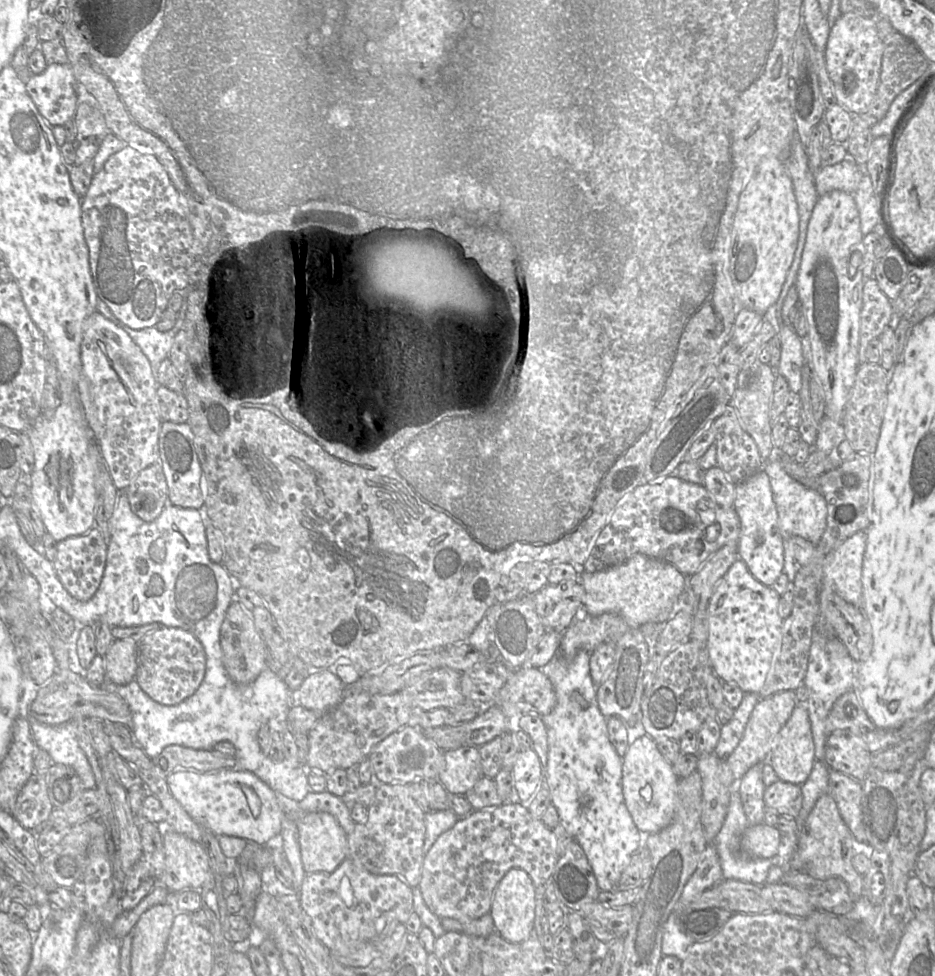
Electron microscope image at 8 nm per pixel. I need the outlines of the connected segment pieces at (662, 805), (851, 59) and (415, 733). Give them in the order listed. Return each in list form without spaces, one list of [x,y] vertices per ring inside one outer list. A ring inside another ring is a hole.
[[[643,734],[636,738],[622,757],[622,792],[634,824],[643,836],[657,833],[673,820],[679,778],[659,752],[656,742]]]
[[[853,13],[841,14],[830,26],[824,52],[826,69],[837,103],[847,112],[860,115],[870,108],[880,80],[883,53],[883,40],[867,19]]]
[[[409,724],[379,742],[368,755],[375,782],[410,784],[418,779],[437,780],[443,768],[444,751],[425,737],[415,724]]]

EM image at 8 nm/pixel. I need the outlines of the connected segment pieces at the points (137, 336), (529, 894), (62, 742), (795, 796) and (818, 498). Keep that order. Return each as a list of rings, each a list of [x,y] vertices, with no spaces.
[[[177,312],[174,326],[166,332],[159,331],[155,326],[141,330],[131,329],[116,317],[114,319],[117,321],[117,326],[124,330],[139,346],[155,370],[168,357],[174,337],[183,325],[184,313]]]
[[[520,868],[510,869],[498,883],[490,909],[496,933],[510,943],[525,941],[534,929],[535,886],[530,876]]]
[[[29,720],[29,723],[37,749],[45,750],[54,764],[74,768],[85,789],[95,788],[92,768],[68,724],[46,725],[35,720]]]
[[[778,780],[764,791],[765,806],[777,810],[783,816],[796,818],[801,810],[802,801],[801,785]]]
[[[769,459],[764,462],[762,470],[768,475],[777,509],[778,523],[783,540],[784,568],[783,573],[788,581],[794,584],[798,565],[794,558],[791,538],[800,536],[813,544],[818,544],[825,531],[827,523],[827,505],[825,498],[816,490],[804,486],[801,482],[791,477],[783,468],[779,459]]]

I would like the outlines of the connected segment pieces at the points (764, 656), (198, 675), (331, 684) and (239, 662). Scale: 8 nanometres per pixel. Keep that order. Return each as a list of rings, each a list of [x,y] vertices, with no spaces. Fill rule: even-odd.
[[[737,558],[715,586],[706,608],[708,620],[707,648],[710,664],[722,682],[734,682],[744,693],[759,693],[771,668],[775,650],[781,646],[782,618],[779,614],[780,596],[769,586],[761,584]]]
[[[162,628],[143,637],[138,645],[138,668],[135,681],[159,704],[174,706],[192,696],[202,683],[206,656],[202,644],[180,628]]]
[[[317,671],[306,678],[297,691],[292,692],[292,706],[300,705],[323,716],[340,704],[345,688],[330,671]]]
[[[237,599],[230,604],[220,630],[223,665],[229,678],[238,685],[253,682],[266,668],[266,645],[252,617]]]

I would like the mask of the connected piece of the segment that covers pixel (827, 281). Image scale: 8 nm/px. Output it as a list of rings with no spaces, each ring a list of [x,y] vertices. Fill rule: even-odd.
[[[834,190],[819,196],[809,219],[801,263],[795,281],[800,307],[805,313],[808,324],[806,337],[810,342],[812,372],[824,392],[825,415],[835,421],[842,421],[845,403],[859,367],[859,328],[864,282],[861,267],[852,267],[849,257],[850,249],[862,243],[863,237],[853,194]]]

